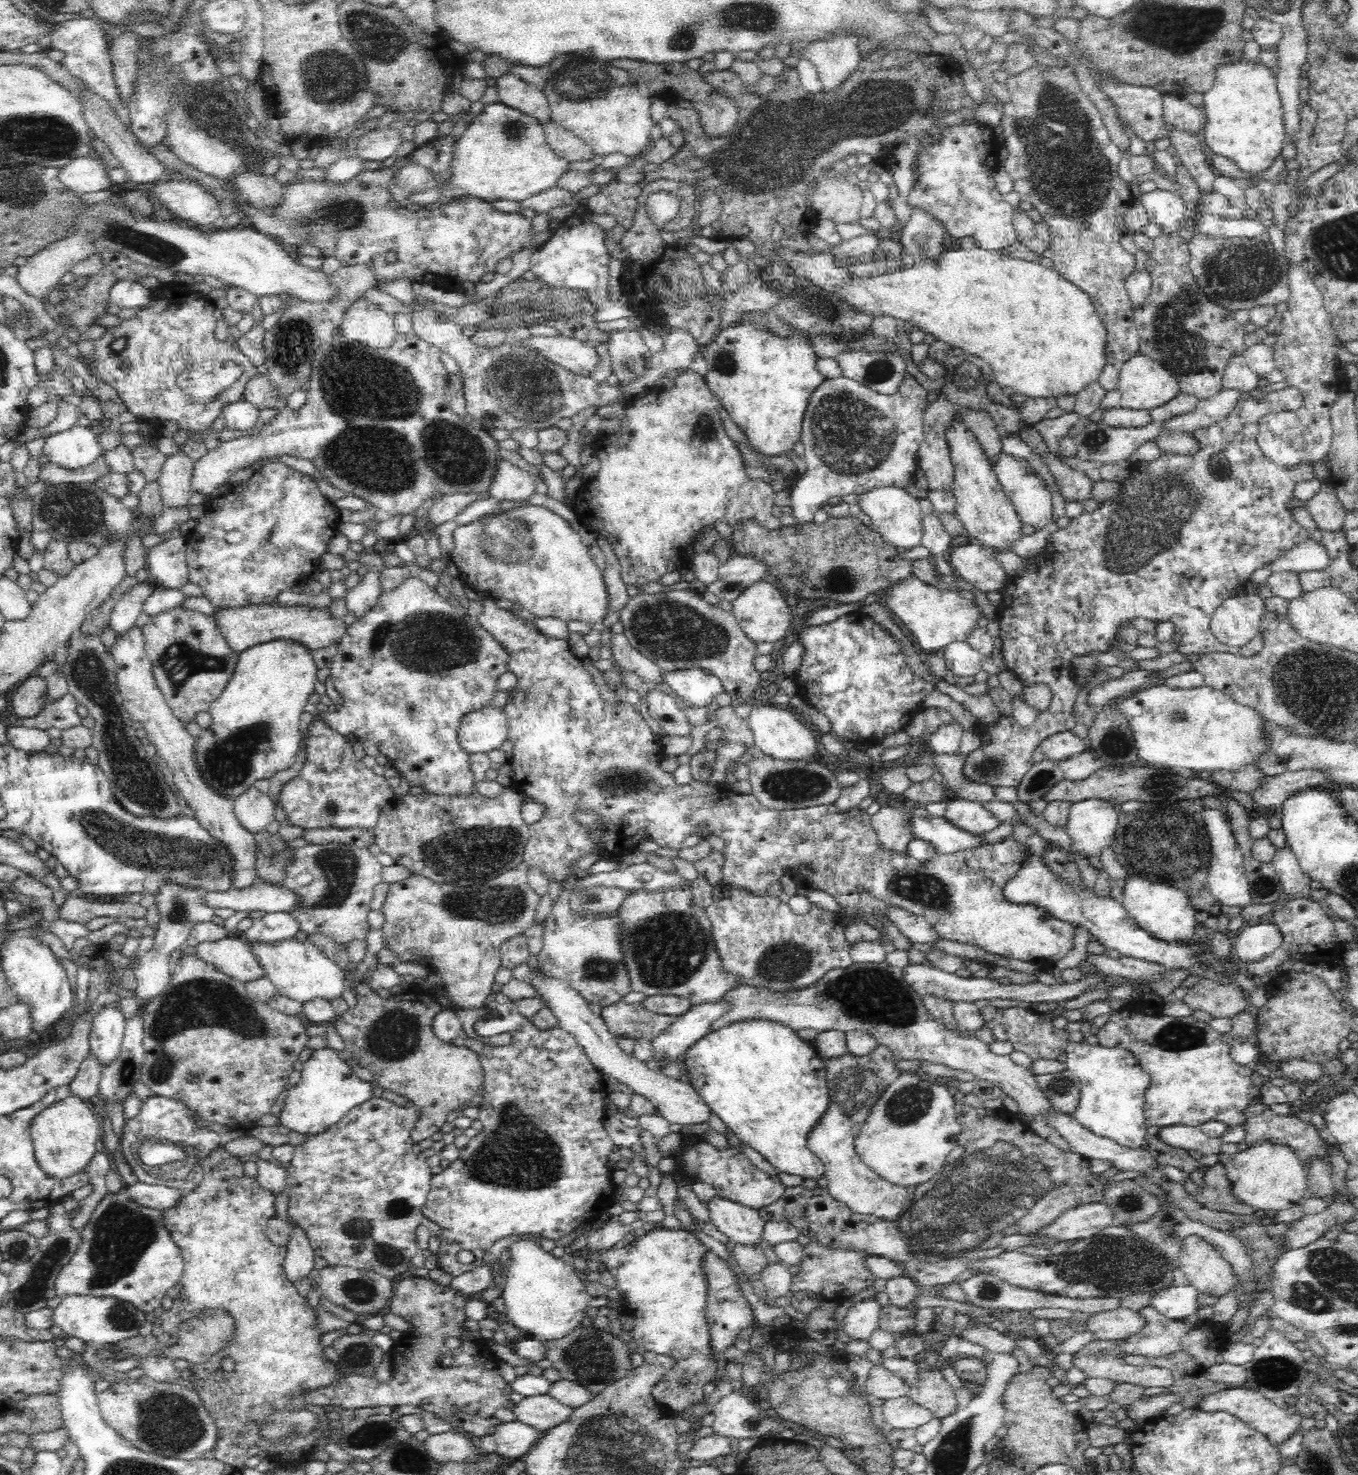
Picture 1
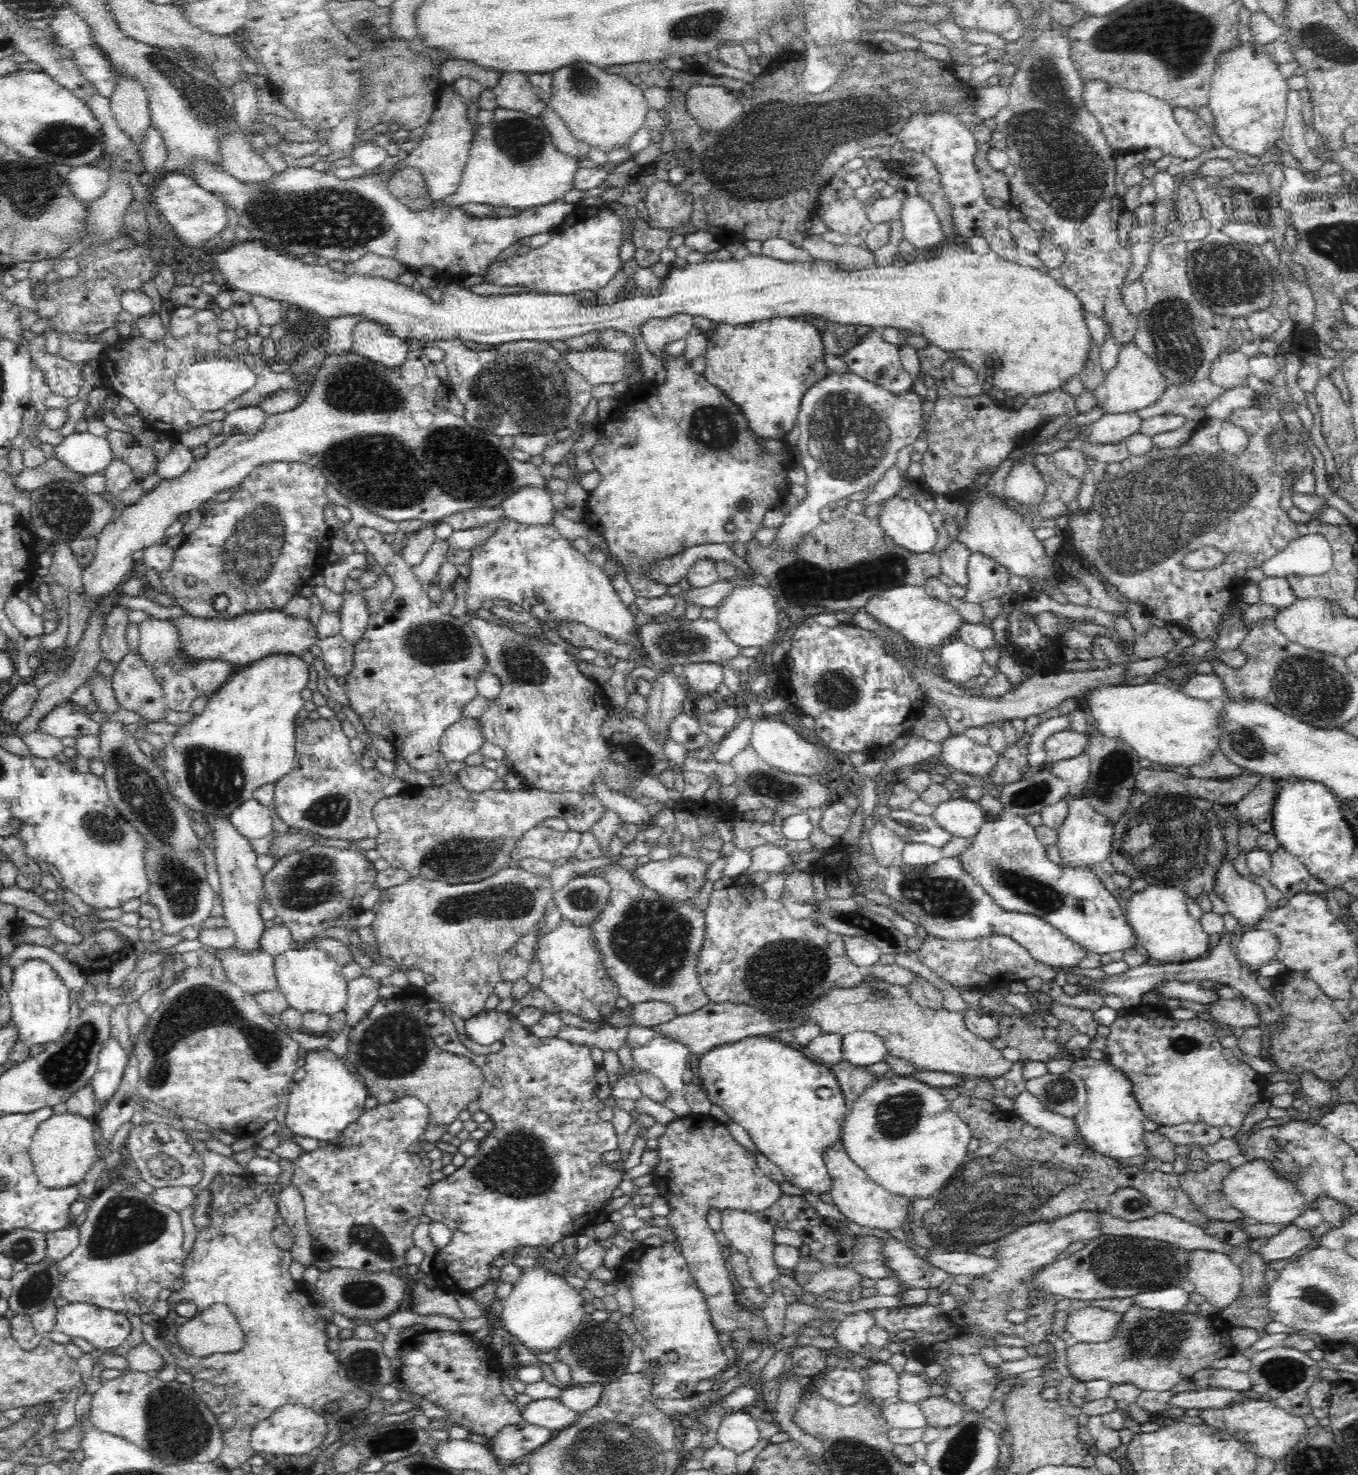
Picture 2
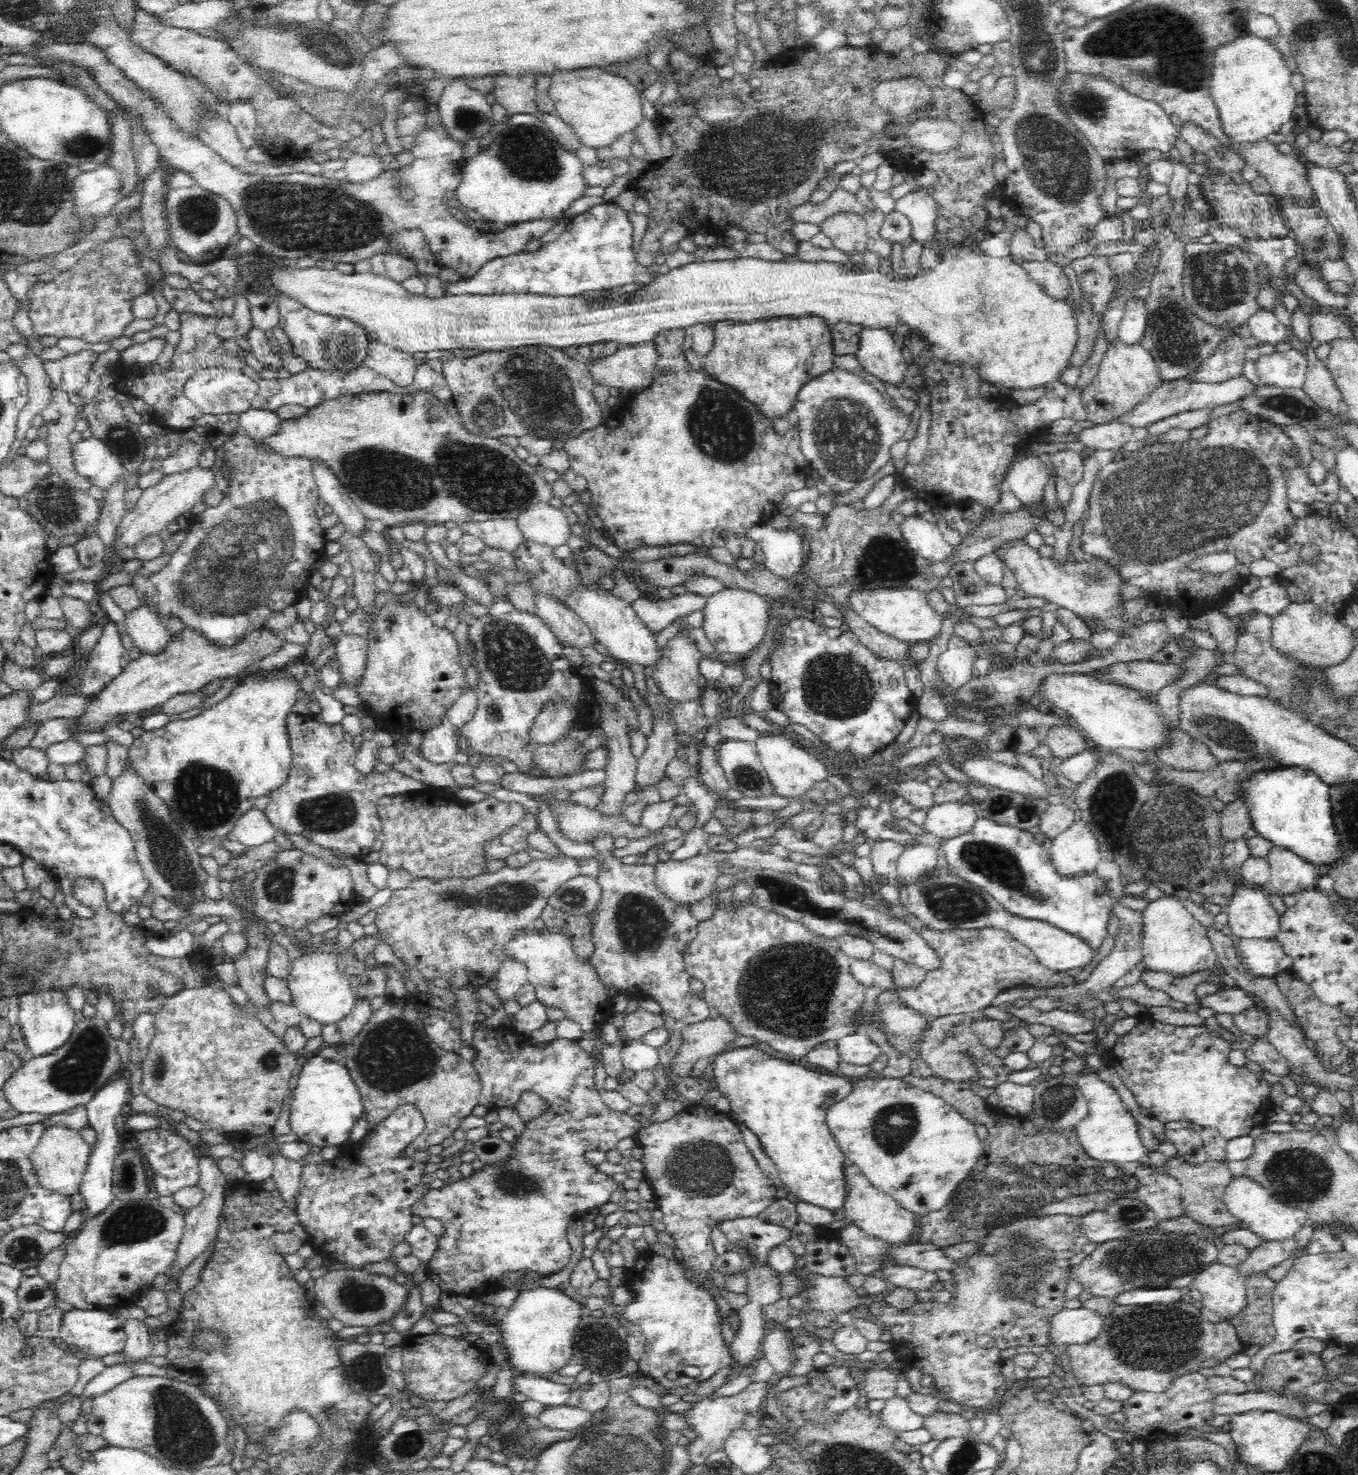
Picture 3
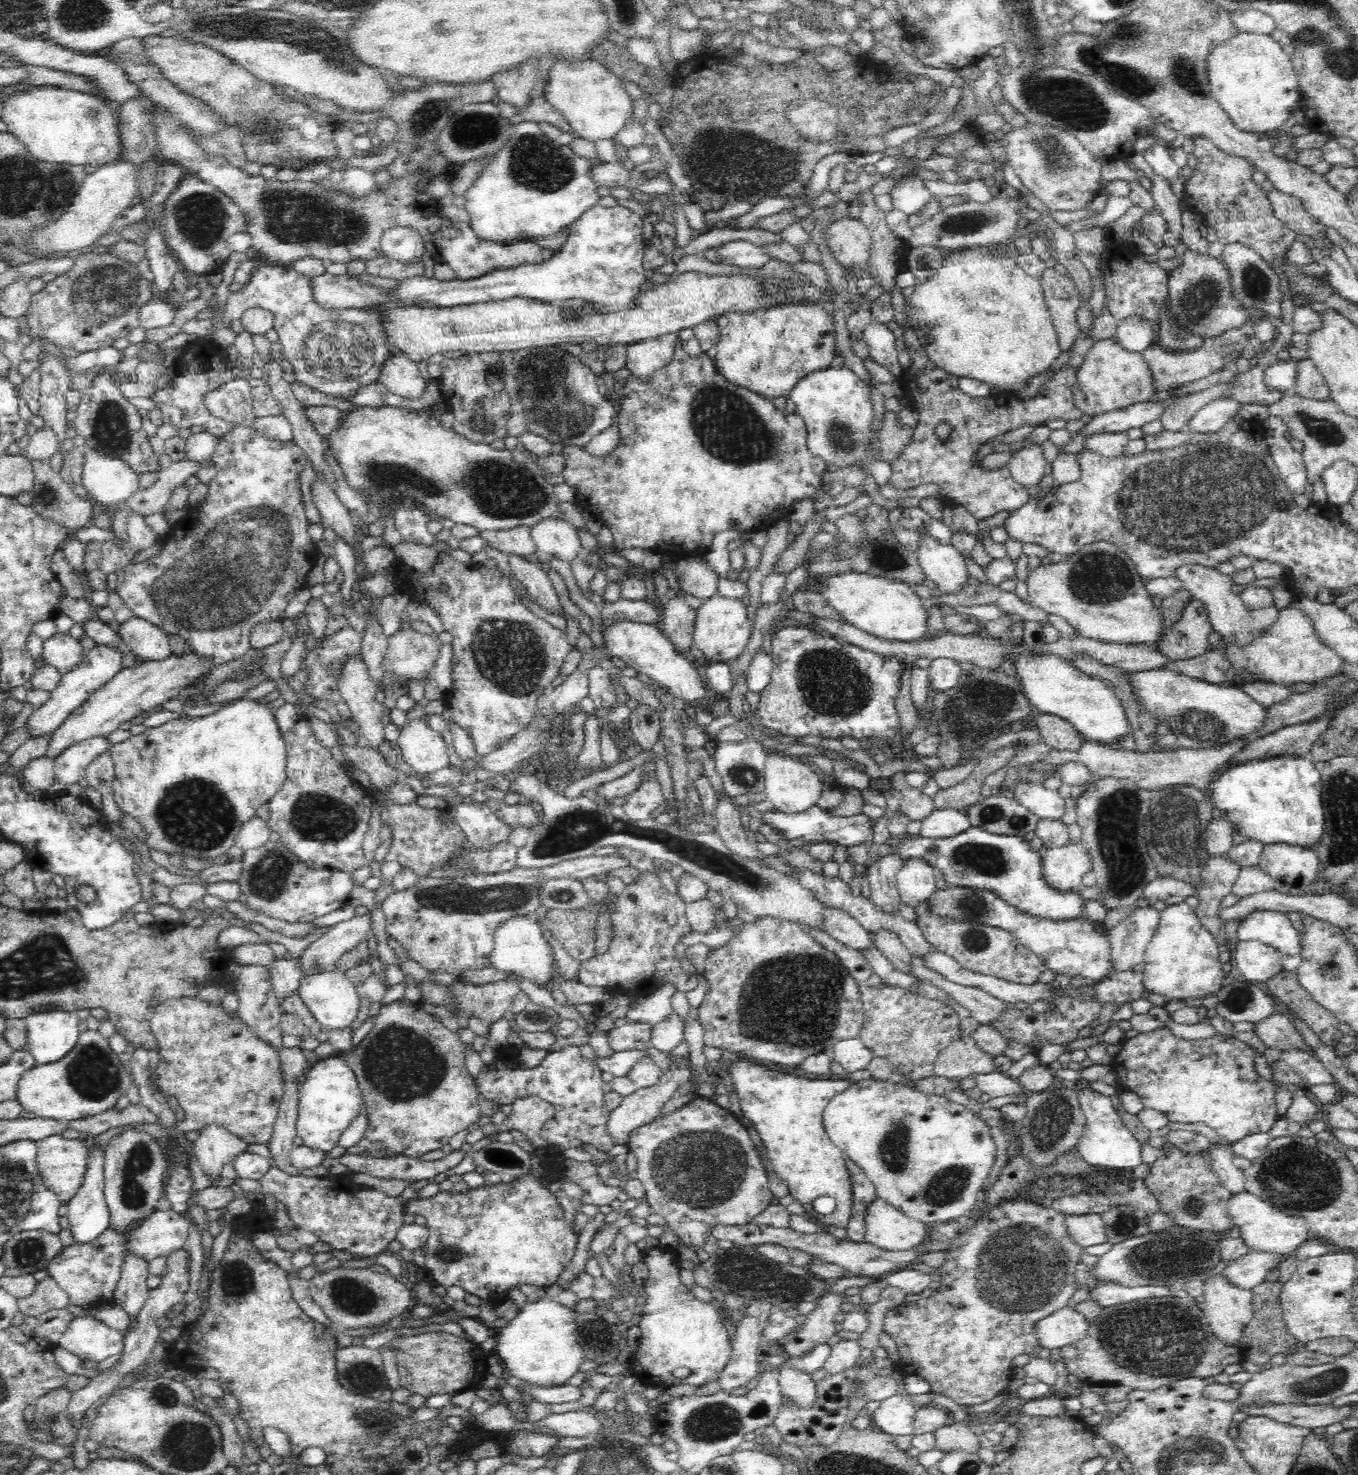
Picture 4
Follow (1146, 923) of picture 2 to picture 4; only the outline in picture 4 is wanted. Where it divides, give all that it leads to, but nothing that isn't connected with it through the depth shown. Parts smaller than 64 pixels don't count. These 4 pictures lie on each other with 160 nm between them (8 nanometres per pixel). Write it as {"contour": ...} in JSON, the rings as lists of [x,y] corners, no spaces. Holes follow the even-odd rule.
{"contour":[[[1189,901],[1171,904],[1160,911],[1160,922],[1154,936],[1147,944],[1143,962],[1143,985],[1147,994],[1157,994],[1167,1002],[1184,1002],[1184,1000],[1204,1000],[1206,996],[1220,994],[1227,981],[1222,971],[1222,962],[1218,957],[1218,942],[1212,931],[1206,930],[1199,921],[1198,915],[1192,910]]]}

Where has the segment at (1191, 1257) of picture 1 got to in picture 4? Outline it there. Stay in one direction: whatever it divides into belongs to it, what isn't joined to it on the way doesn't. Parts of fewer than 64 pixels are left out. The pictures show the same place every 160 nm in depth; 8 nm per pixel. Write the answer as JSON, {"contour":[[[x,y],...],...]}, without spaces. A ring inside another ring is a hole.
{"contour":[[[1210,1274],[1204,1279],[1203,1298],[1205,1301],[1203,1311],[1210,1328],[1223,1345],[1231,1345],[1241,1350],[1243,1330],[1254,1316],[1254,1308],[1252,1307],[1253,1292],[1228,1284],[1221,1274]]]}

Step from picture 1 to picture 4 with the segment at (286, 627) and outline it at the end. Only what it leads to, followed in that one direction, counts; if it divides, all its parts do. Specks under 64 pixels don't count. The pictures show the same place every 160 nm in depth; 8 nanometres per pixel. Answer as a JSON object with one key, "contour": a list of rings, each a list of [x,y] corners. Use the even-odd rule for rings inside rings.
{"contour":[[[185,653],[181,657],[176,655],[170,656],[167,660],[157,662],[142,662],[140,667],[124,668],[118,672],[110,681],[108,681],[102,688],[99,688],[94,694],[87,698],[86,702],[82,703],[80,708],[77,708],[70,716],[63,722],[50,738],[50,744],[45,752],[45,758],[56,760],[64,750],[70,749],[74,744],[95,737],[110,737],[112,732],[119,730],[120,724],[132,720],[135,716],[142,714],[151,708],[160,708],[164,702],[174,698],[185,686],[190,685],[194,681],[202,678],[210,671],[211,666],[216,666],[208,659],[200,659],[194,653]]]}

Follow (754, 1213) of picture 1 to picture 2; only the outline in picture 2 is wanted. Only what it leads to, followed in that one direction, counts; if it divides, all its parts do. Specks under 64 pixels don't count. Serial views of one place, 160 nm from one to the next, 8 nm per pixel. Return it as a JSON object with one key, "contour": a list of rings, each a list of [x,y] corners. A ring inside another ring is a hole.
{"contour":[[[726,1210],[721,1214],[722,1232],[728,1238],[734,1251],[746,1255],[752,1280],[761,1290],[768,1292],[778,1287],[780,1278],[779,1266],[774,1262],[773,1250],[777,1245],[774,1240],[776,1227],[758,1218],[757,1214],[742,1212],[740,1210]]]}

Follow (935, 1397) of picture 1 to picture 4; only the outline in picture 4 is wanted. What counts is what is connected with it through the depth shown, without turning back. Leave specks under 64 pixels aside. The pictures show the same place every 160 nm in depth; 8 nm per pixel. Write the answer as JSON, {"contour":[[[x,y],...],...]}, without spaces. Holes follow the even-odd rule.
{"contour":[[[966,1421],[944,1425],[936,1432],[936,1446],[945,1454],[961,1452],[962,1454],[978,1454],[980,1437],[976,1436],[966,1425]]]}

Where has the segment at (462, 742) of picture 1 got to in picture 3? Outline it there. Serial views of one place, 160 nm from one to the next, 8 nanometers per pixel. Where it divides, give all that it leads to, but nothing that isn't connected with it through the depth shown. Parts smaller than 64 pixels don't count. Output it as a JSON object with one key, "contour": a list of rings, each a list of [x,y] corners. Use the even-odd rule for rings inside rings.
{"contour":[[[443,718],[442,724],[422,733],[422,742],[418,746],[418,752],[422,758],[436,764],[454,762],[456,754],[460,752],[456,727],[452,726],[448,719]]]}

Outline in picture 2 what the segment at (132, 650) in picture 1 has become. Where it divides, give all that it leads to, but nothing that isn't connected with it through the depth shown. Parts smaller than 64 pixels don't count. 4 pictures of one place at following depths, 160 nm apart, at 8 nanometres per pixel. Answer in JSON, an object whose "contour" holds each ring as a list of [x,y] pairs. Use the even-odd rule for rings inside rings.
{"contour":[[[140,654],[127,655],[115,670],[112,685],[121,708],[138,711],[148,722],[166,722],[163,688]],[[206,818],[212,832],[215,862],[221,881],[223,916],[226,926],[236,935],[235,947],[243,954],[257,953],[261,948],[260,938],[264,934],[264,919],[260,914],[260,904],[266,900],[263,889],[263,876],[256,866],[257,854],[249,840],[246,840],[229,821],[229,818]]]}

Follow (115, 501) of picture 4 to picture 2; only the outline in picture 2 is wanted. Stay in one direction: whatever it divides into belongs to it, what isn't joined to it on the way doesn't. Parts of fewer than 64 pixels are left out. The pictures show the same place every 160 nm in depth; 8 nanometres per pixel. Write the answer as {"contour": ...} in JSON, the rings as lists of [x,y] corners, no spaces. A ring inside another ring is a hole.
{"contour":[[[89,431],[76,432],[55,446],[53,455],[72,472],[89,477],[104,474],[115,460],[110,441],[106,437],[92,435]]]}

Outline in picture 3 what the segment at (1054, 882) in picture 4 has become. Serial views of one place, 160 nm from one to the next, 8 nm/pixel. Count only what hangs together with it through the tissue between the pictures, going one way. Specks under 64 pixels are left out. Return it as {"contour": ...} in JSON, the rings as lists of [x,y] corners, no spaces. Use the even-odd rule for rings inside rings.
{"contour":[[[1077,814],[1074,824],[1051,841],[1049,851],[1060,877],[1092,875],[1101,861],[1098,839]]]}

